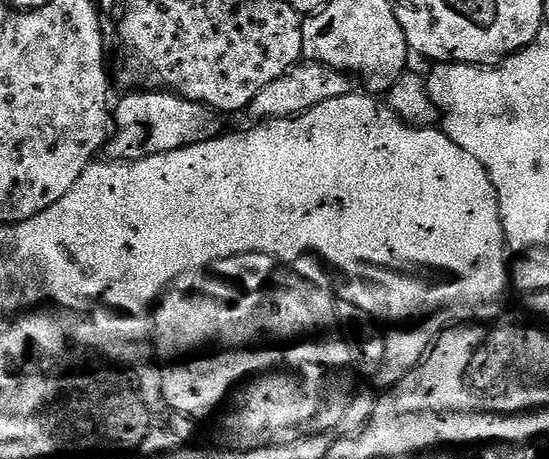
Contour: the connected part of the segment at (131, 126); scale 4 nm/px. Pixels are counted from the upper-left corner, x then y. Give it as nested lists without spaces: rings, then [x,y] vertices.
[[[144,90],[148,92],[132,92],[120,101],[115,101],[110,112],[110,120],[114,127],[111,129],[106,145],[106,152],[113,160],[141,160],[158,154],[166,154],[170,150],[178,150],[186,146],[194,146],[202,142],[210,142],[225,135],[225,113],[216,108],[206,106],[202,102],[187,100],[174,92],[167,90]]]

